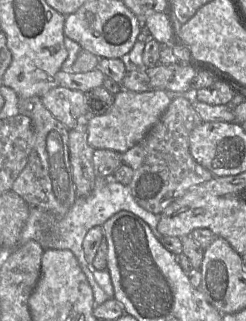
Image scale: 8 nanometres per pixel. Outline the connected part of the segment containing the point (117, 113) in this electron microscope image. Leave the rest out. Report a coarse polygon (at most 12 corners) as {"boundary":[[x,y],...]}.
{"boundary":[[122,89],[104,115],[86,119],[94,150],[125,153],[171,101],[160,89]]}

